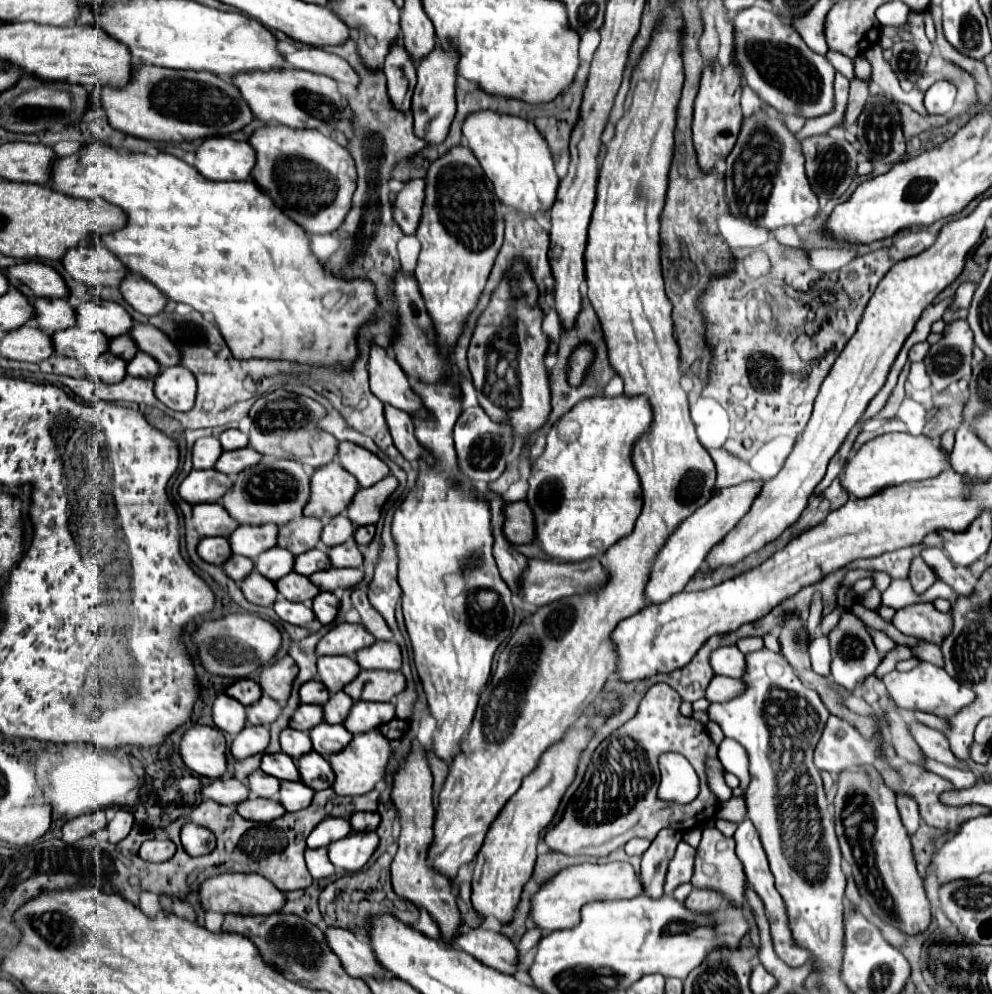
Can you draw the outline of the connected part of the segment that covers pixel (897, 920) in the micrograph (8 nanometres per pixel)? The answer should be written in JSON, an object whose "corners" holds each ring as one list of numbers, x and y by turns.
{"corners":[[864,766,862,770,842,770,836,778,836,798,834,798,834,808,836,808,836,836,840,842,842,858,850,870,850,874,856,880,856,886,860,890,860,896,868,900,870,908,874,914,892,924,898,930,906,930,904,934,920,934,928,928,930,924,930,904,924,894,924,884,922,878,916,872,916,864,912,858,912,846,910,838,906,834,906,828,900,820,900,814,896,810,896,798,894,790,888,788,876,770,876,766]]}

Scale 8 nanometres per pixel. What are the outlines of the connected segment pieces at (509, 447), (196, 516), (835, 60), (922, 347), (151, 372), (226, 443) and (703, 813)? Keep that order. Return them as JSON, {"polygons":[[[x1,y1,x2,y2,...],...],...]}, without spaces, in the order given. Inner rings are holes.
{"polygons":[[[480,406,464,408,464,412,460,414,454,426,454,444,456,444,462,474,468,480,474,480,476,484,488,484,504,472,514,450,514,432,510,424,492,422,490,416,486,416,486,412]],[[218,502,192,506,192,520,200,536,230,536,238,526,238,522,230,518]],[[828,50,828,54,826,54,826,58,828,58,828,62,830,62,838,72,842,72,848,80,854,80,854,78,856,78,856,76,854,76,854,62,852,62,850,58,846,58,846,56,838,54,838,52,830,52,830,50]],[[928,342,914,344,914,346,910,348,910,352,908,352,908,360,910,360,910,362,918,362,918,360,922,360,922,358,926,356,928,348,930,348,930,344,928,344]],[[138,352,138,354,126,364,126,372,128,372,130,376,142,376,142,378,150,376,150,378,154,378,156,372,160,372,160,364,158,364,150,354]],[[224,430,220,434,220,442,224,450,238,450,238,448,246,448,248,446,248,436,242,434,240,430]],[[656,684,648,688,648,692,644,694,636,716,600,742,600,746,594,750,590,758,588,770,578,790,574,792,566,806,564,816,544,836,544,842,550,850,570,856,574,854,604,856,604,852,610,850,602,848,602,844,640,826,642,828,638,836,654,838,662,828,686,832,696,826,703,827,710,820,714,820,718,812,718,800,706,786,704,760,708,756,716,756,716,746,712,744,706,728,700,722,680,714,678,710,680,702,682,698,678,696,676,690,672,690,668,684],[664,752,678,752,684,758,688,758,690,764,694,766,700,778,700,794,692,804,672,806,658,800,656,796,660,784,658,758]]]}

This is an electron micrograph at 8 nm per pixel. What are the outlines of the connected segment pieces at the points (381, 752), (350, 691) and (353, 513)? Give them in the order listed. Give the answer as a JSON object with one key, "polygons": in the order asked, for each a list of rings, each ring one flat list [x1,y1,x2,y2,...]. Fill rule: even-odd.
{"polygons":[[[372,730,366,734,356,734,342,752,336,752,328,758,328,762,334,770,334,776,336,776,332,790,342,796,356,796,356,794,370,792,384,778,384,770,386,770,390,754,392,754,390,742,380,732]],[[360,670,360,674,344,686,344,692,352,700,372,700,390,702,398,692,402,692,406,680,402,672,388,670]],[[388,474,382,482,370,486,370,488,360,488,346,508,346,516,352,520,352,524,366,526,366,524,376,524,380,518,380,508,388,500,388,496,396,490,398,480]]]}

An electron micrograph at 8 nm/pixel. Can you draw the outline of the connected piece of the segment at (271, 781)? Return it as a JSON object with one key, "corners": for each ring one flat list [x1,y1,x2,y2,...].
{"corners":[[254,770,248,776,248,788,250,788,252,796,276,798,278,796,278,788,280,788,280,780,276,780,274,776,264,774,262,770]]}

